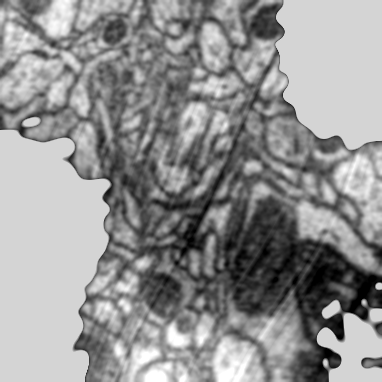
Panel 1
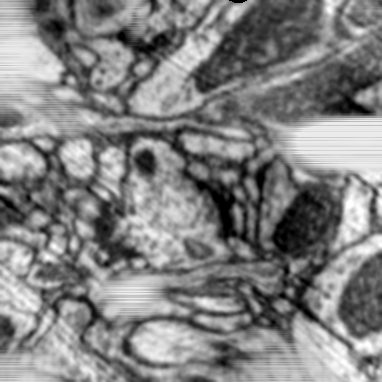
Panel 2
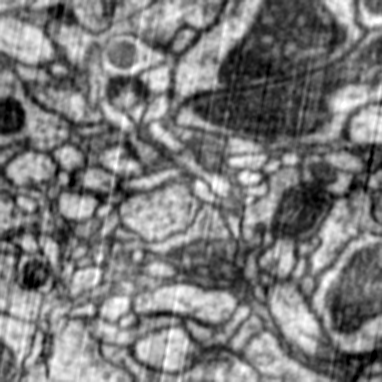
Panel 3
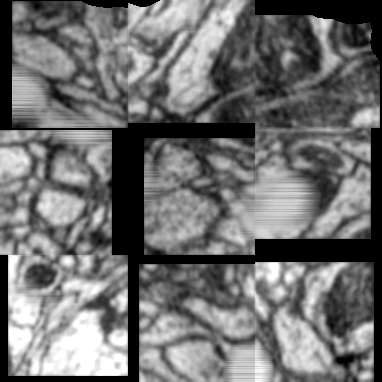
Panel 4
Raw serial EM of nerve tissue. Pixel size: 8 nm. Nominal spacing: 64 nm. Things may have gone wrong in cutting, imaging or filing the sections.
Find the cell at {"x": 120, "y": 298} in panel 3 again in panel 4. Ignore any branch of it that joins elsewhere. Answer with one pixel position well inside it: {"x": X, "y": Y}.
{"x": 120, "y": 302}

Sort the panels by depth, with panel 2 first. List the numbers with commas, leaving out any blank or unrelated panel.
2, 4, 3, 1

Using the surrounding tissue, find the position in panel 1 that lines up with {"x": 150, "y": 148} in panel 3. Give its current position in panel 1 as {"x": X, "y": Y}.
{"x": 231, "y": 162}

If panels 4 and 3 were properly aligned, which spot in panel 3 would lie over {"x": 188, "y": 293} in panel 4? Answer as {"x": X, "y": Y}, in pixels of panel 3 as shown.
{"x": 172, "y": 286}

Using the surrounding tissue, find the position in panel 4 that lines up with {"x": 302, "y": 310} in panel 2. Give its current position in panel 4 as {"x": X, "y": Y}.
{"x": 292, "y": 317}

